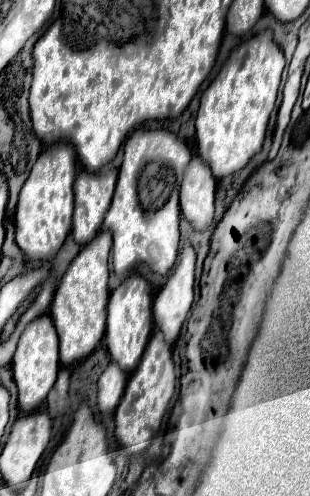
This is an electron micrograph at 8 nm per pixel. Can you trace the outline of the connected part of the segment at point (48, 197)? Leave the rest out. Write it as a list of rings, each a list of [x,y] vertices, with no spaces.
[[[66,141],[54,143],[46,147],[38,161],[34,163],[34,169],[30,171],[20,197],[16,205],[16,245],[22,249],[26,259],[42,261],[62,247],[70,225],[72,225],[72,209],[74,209],[74,195],[72,195],[72,183],[74,183],[74,165],[76,165],[76,153],[74,147]]]

